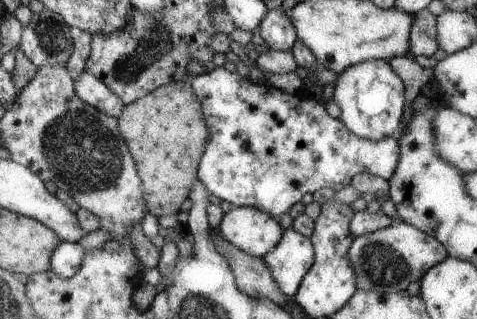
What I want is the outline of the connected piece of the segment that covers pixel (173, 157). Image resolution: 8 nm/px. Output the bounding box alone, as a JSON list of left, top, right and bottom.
[120,80,210,218]

